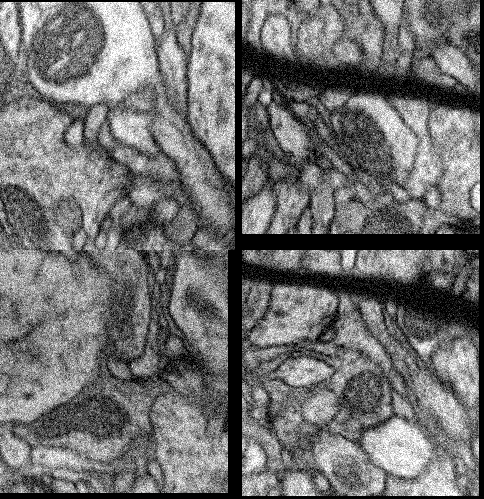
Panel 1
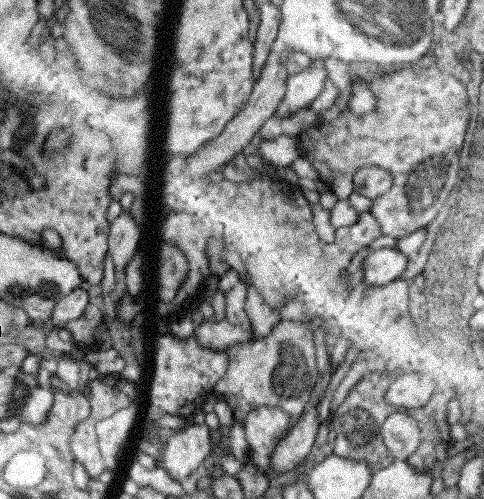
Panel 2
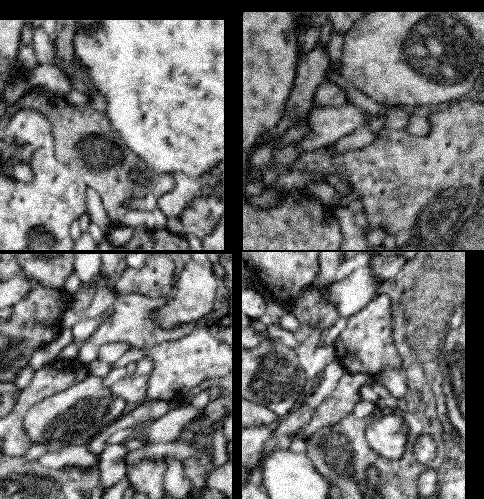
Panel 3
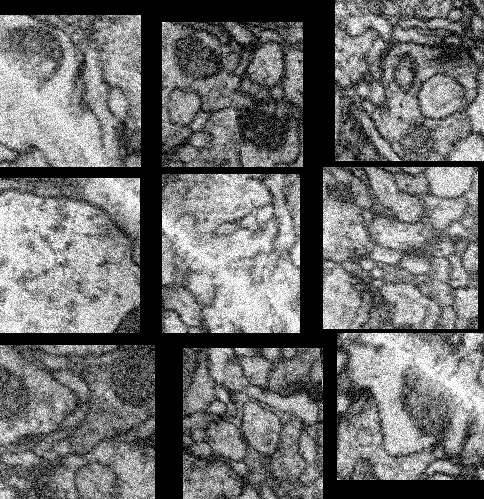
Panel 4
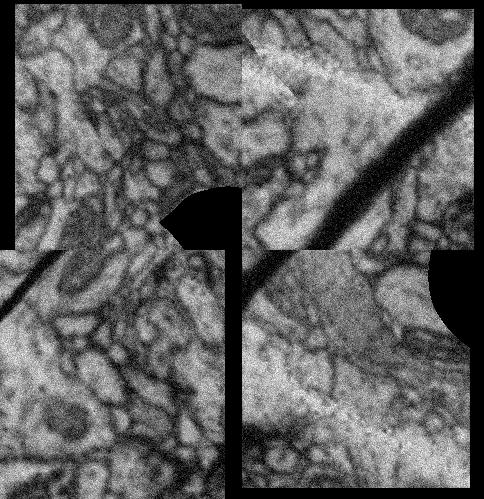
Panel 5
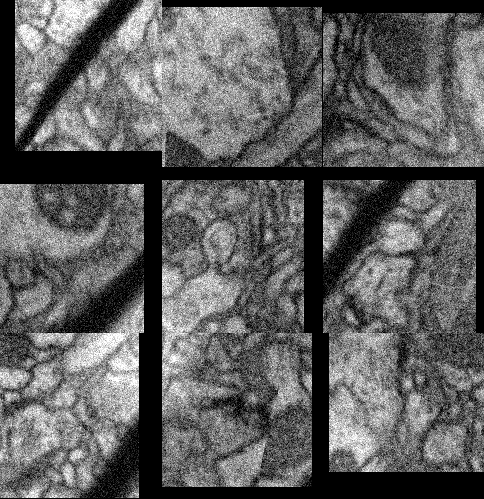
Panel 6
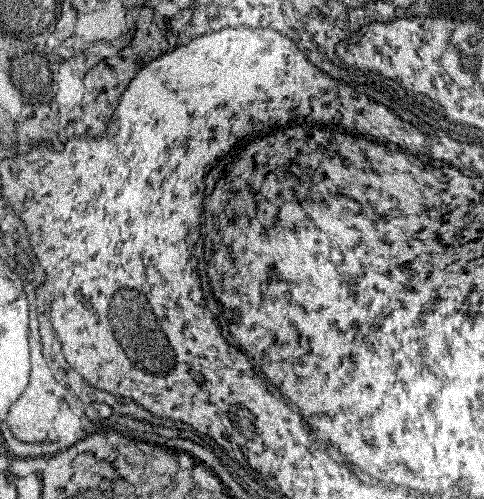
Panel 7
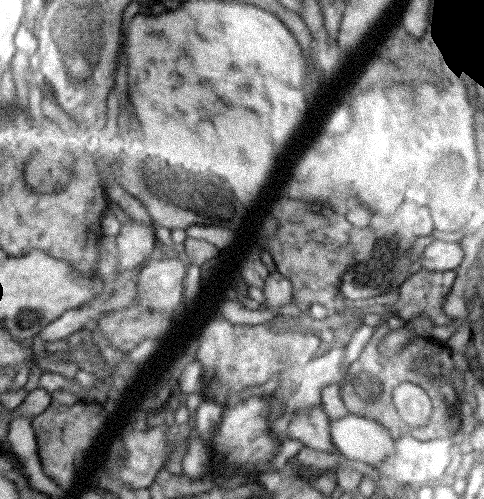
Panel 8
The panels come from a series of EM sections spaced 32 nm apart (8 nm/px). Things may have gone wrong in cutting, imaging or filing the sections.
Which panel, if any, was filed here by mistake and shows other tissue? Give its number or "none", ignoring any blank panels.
7

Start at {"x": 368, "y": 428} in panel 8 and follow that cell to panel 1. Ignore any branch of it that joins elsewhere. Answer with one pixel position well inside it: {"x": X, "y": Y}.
{"x": 399, "y": 451}

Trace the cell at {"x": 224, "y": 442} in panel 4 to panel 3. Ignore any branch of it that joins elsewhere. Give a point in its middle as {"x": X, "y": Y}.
{"x": 87, "y": 266}

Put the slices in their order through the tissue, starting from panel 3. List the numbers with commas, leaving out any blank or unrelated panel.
3, 5, 1, 2, 6, 4, 8

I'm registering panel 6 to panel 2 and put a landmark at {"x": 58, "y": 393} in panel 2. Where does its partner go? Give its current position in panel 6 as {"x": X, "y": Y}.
{"x": 166, "y": 424}

